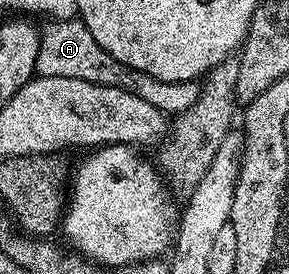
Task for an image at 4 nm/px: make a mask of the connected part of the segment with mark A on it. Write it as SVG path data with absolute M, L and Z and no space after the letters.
M53 19L48 23L50 25L46 29L42 28L39 33L41 42L37 55L37 73L40 76L83 79L87 83L119 87L123 91L139 95L139 99L147 99L151 107L166 115L185 113L201 94L201 86L197 81L155 79L143 71L135 71L119 63L119 59L107 55L107 51L103 51L103 47L95 43L95 35L91 35L91 31L87 31L87 27L79 19Z

